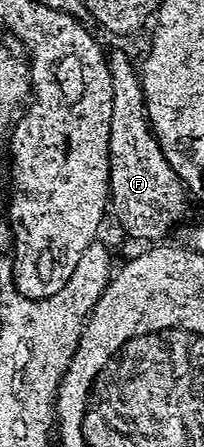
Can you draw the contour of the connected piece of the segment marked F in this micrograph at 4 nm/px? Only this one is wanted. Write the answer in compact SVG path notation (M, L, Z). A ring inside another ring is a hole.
M124 51L108 55L108 68L112 78L112 116L108 142L108 186L110 207L116 210L116 219L132 239L164 239L171 227L176 227L188 211L184 200L185 184L166 161L160 140L148 117L144 101L141 72L128 60Z

